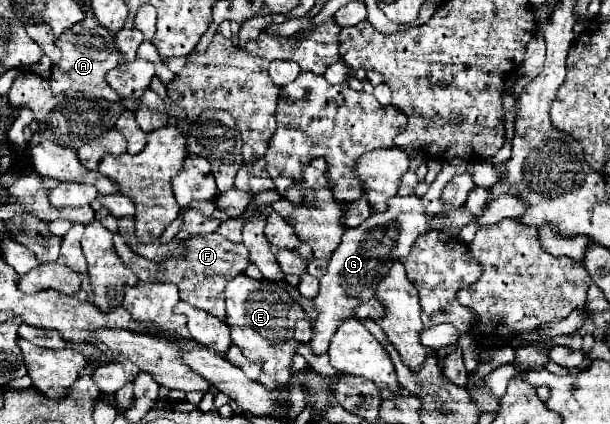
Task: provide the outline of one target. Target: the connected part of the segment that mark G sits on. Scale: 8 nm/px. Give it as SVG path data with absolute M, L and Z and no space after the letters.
M394 196L388 200L388 210L382 214L372 214L366 222L362 222L356 228L348 228L344 232L344 240L336 248L336 252L330 258L326 274L320 278L322 286L318 296L314 298L314 306L318 316L312 322L312 338L308 346L316 356L328 352L328 344L332 338L332 332L336 332L336 324L344 320L344 316L354 316L354 308L362 302L370 300L374 296L374 264L376 260L384 260L384 240L388 238L388 254L394 258L394 242L414 242L418 234L430 232L430 230L442 230L442 228L462 228L470 222L476 222L480 226L490 226L500 222L502 218L520 218L528 210L528 204L518 196L498 196L492 202L488 202L480 216L474 216L466 210L466 206L458 206L450 210L448 214L426 214L424 202L420 196Z

